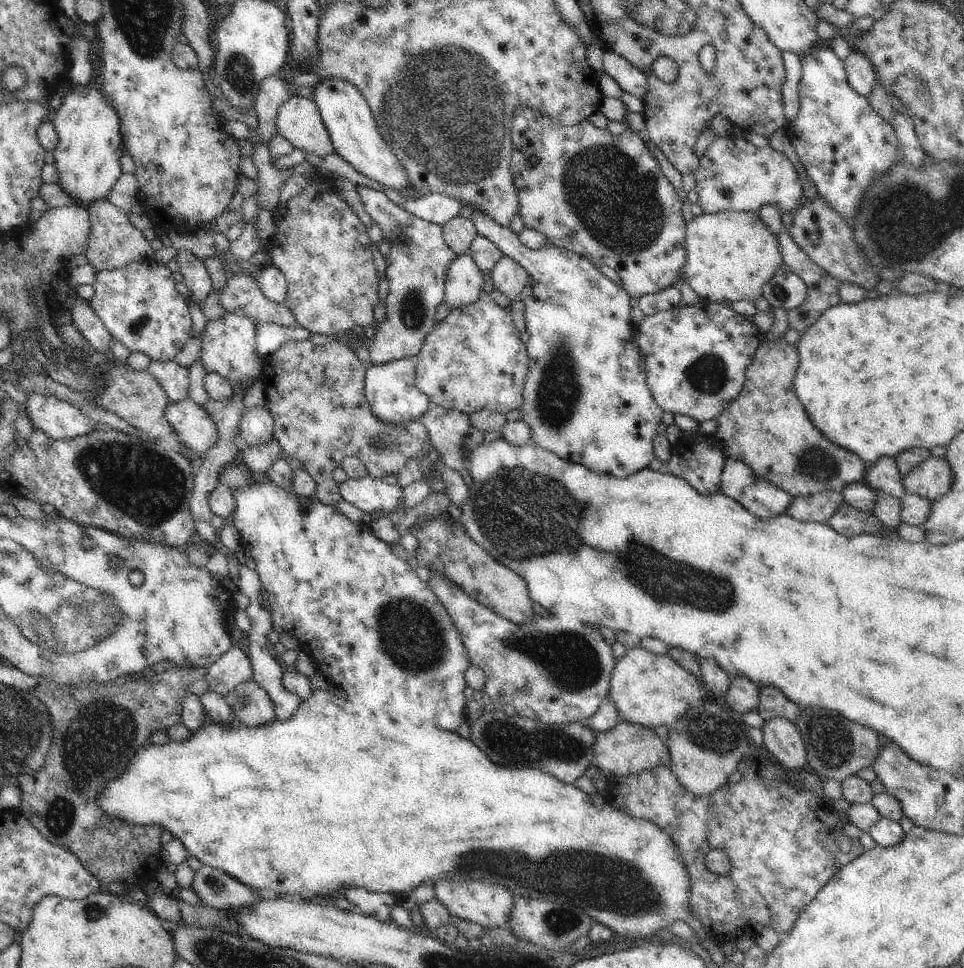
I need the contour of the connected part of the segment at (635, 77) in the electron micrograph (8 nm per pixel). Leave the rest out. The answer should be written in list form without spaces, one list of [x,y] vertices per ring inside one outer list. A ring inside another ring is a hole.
[[[605,51],[603,59],[604,73],[614,78],[623,92],[628,92],[642,101],[647,94],[647,76],[612,51]]]

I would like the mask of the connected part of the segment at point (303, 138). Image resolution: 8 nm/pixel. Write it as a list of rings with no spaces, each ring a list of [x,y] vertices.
[[[293,96],[280,108],[276,117],[277,132],[304,153],[322,158],[335,152],[316,103],[305,97]]]

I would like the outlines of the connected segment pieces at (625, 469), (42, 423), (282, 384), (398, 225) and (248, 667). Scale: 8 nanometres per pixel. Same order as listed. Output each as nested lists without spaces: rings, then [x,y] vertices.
[[[475,207],[470,208],[474,211],[471,220],[475,224],[477,233],[494,242],[503,255],[517,260],[529,272],[531,282],[535,284],[532,296],[529,296],[524,301],[525,320],[529,334],[529,341],[527,343],[529,371],[523,390],[523,403],[519,408],[522,411],[522,418],[529,424],[533,432],[530,443],[545,448],[552,452],[552,454],[557,454],[560,458],[564,458],[564,460],[570,460],[574,464],[594,470],[594,473],[599,475],[611,474],[618,476],[618,478],[624,478],[648,467],[655,457],[653,451],[655,434],[663,428],[661,423],[663,410],[656,404],[655,398],[652,396],[651,390],[647,385],[644,358],[639,350],[639,346],[635,342],[636,329],[630,320],[630,296],[625,291],[625,288],[608,279],[606,275],[598,270],[596,265],[593,265],[587,258],[575,252],[550,245],[541,246],[538,250],[530,250],[517,239],[517,234],[511,231],[509,227],[500,226],[492,218],[486,216],[483,211]]]
[[[29,394],[25,411],[35,430],[40,429],[54,440],[84,436],[95,428],[94,422],[78,408],[52,395]]]
[[[309,339],[304,340],[288,340],[284,342],[278,350],[275,350],[270,356],[265,358],[264,364],[261,368],[261,382],[266,388],[266,394],[268,398],[268,410],[274,419],[273,424],[273,438],[278,441],[278,444],[281,444],[281,450],[288,456],[288,458],[297,458],[303,465],[304,470],[310,474],[315,482],[316,492],[315,498],[318,499],[322,504],[333,505],[336,502],[340,502],[343,498],[341,495],[341,490],[339,489],[339,484],[334,481],[333,472],[336,471],[336,468],[340,467],[342,461],[347,456],[358,457],[367,468],[369,475],[371,477],[382,479],[384,476],[390,474],[397,475],[398,470],[402,466],[412,462],[413,460],[418,460],[420,454],[422,454],[422,448],[424,448],[424,442],[428,440],[429,434],[426,432],[426,427],[419,419],[415,421],[407,422],[405,425],[390,425],[386,424],[384,421],[381,421],[372,411],[368,401],[365,399],[365,374],[368,366],[356,357],[356,353],[348,348],[344,342],[339,340],[330,341],[325,345],[313,344]]]
[[[357,185],[357,193],[364,210],[381,228],[384,240],[390,243],[390,250],[384,258],[390,288],[386,299],[386,318],[374,338],[367,343],[371,364],[414,357],[435,327],[436,308],[445,300],[447,270],[458,256],[446,244],[443,225],[428,222],[402,208],[386,196],[382,187]]]
[[[238,646],[230,647],[209,667],[206,680],[209,689],[223,694],[225,697],[240,683],[253,678],[251,658]]]

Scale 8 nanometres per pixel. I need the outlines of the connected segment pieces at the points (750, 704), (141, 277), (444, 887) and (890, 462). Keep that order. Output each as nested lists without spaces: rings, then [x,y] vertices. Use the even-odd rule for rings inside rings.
[[[736,676],[736,678],[731,678],[730,686],[722,702],[740,719],[745,715],[745,712],[757,708],[758,695],[756,684],[750,681],[749,678]]]
[[[149,258],[146,262],[99,272],[92,285],[95,295],[89,304],[110,334],[131,352],[142,351],[152,361],[172,361],[191,339],[192,316],[188,300],[176,291],[172,273],[167,265],[157,265]]]
[[[449,879],[437,882],[435,885],[435,898],[438,899],[452,917],[458,917],[462,921],[473,922],[481,927],[502,927],[511,913],[514,896],[510,891],[491,884],[488,881],[462,880],[450,881]]]
[[[880,457],[874,464],[868,466],[866,480],[878,494],[896,495],[900,500],[906,494],[903,476],[892,457]]]

